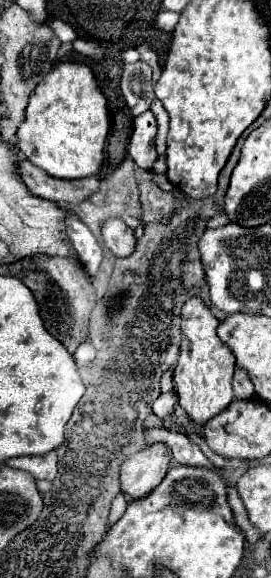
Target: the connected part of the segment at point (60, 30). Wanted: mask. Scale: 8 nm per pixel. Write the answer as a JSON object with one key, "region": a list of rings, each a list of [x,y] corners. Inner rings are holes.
{"region":[[[45,20],[45,24],[49,24],[51,26],[51,30],[53,30],[53,34],[61,40],[61,42],[73,42],[77,36],[75,36],[75,32],[73,32],[73,28],[69,26],[69,24],[65,24],[63,20]]]}

